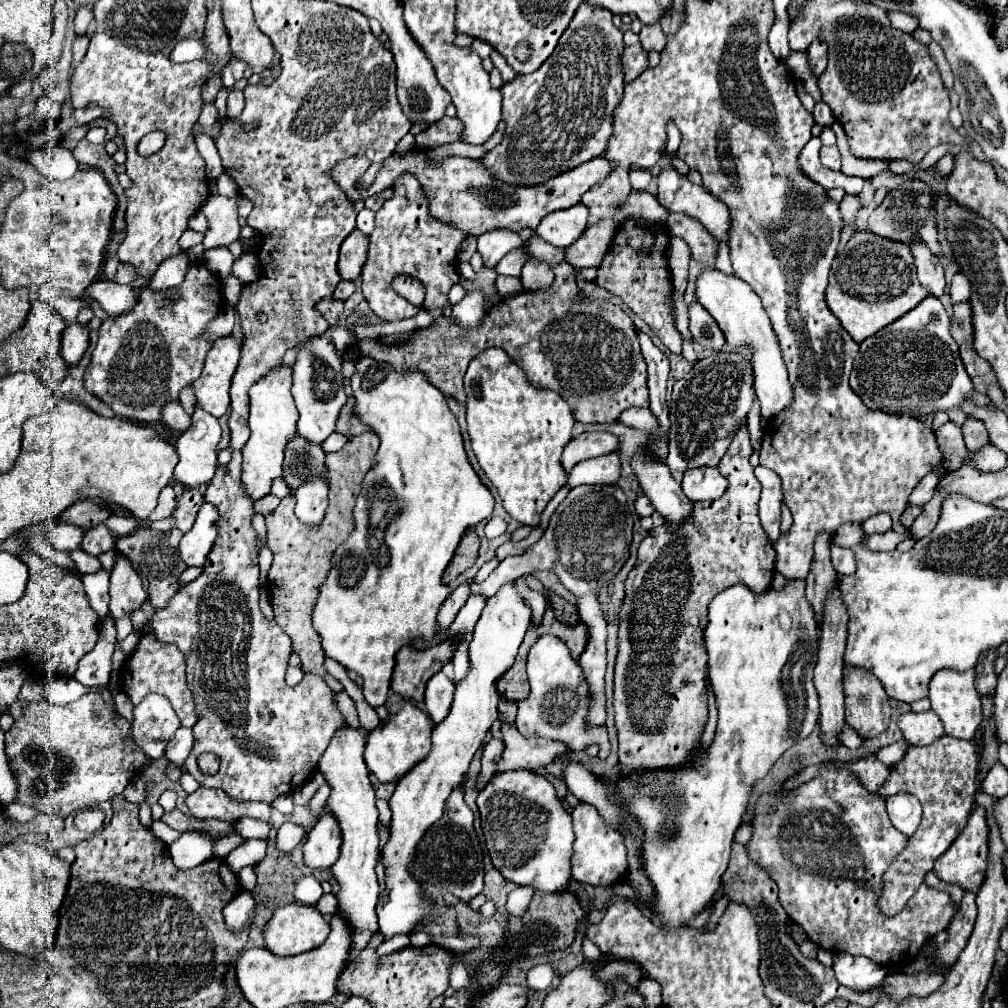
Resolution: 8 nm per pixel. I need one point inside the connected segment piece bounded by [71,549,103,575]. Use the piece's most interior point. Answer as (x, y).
(87, 564)

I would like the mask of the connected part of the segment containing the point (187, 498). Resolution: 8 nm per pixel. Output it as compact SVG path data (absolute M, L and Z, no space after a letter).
M187 489L183 493L183 497L179 499L173 517L177 519L177 529L181 529L183 533L187 533L193 527L195 515L199 511L199 503L203 503L203 493L197 489Z

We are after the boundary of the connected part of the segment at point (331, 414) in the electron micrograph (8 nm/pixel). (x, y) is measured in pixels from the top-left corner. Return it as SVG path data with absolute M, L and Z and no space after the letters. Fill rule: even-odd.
M311 337L295 345L297 359L293 365L293 399L299 411L297 431L311 443L323 443L333 431L341 407L345 405L345 381L341 375L341 357L335 343L327 337Z

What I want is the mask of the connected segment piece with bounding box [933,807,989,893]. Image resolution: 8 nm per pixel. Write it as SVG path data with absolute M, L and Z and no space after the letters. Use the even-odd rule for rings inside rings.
M973 809L965 829L961 831L961 835L955 839L955 843L935 861L935 875L945 881L945 883L955 883L961 885L965 891L979 891L983 877L985 877L985 869L987 869L987 821L985 821L985 811L983 809Z

